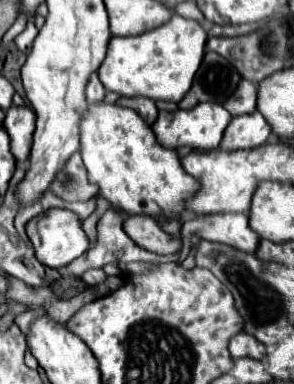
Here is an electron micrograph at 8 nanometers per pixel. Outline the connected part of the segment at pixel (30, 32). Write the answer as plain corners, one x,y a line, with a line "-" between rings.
30,21
30,25
26,25
26,29
16,37
16,47
22,51
22,53
30,53
30,47
32,47
32,41
36,39
38,35
38,29
34,27
34,23

